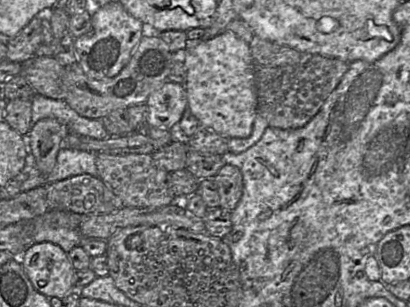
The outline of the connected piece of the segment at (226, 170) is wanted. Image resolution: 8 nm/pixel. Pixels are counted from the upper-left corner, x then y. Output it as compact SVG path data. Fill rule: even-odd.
M225 164L212 180L218 191L219 207L233 211L242 196L243 190L242 175L238 168Z

